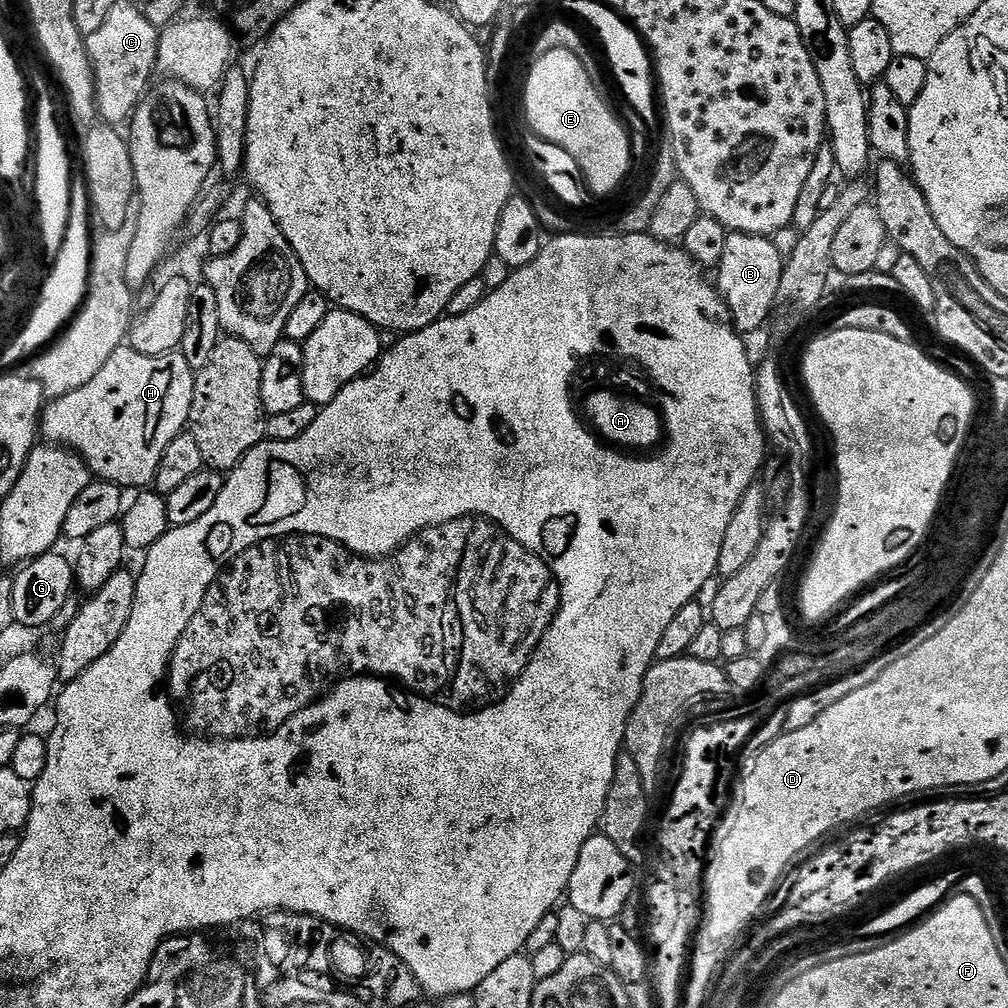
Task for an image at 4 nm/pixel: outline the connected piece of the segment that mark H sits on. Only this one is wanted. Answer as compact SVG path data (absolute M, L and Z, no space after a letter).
M122 346L118 350L114 350L114 354L110 354L110 358L106 358L106 366L102 366L102 370L98 370L98 374L94 374L94 378L90 378L90 382L86 382L86 386L78 386L78 390L74 390L57 400L48 400L45 403L44 411L40 413L39 435L47 443L63 446L82 457L85 464L88 465L89 472L92 473L95 479L108 480L125 490L131 490L131 488L144 490L153 483L163 451L166 450L170 442L174 441L177 435L187 429L190 402L194 402L195 385L196 372L186 362L183 352L177 350L175 352L168 352L164 356L147 356L146 354L138 354L138 350L134 350L133 348Z

